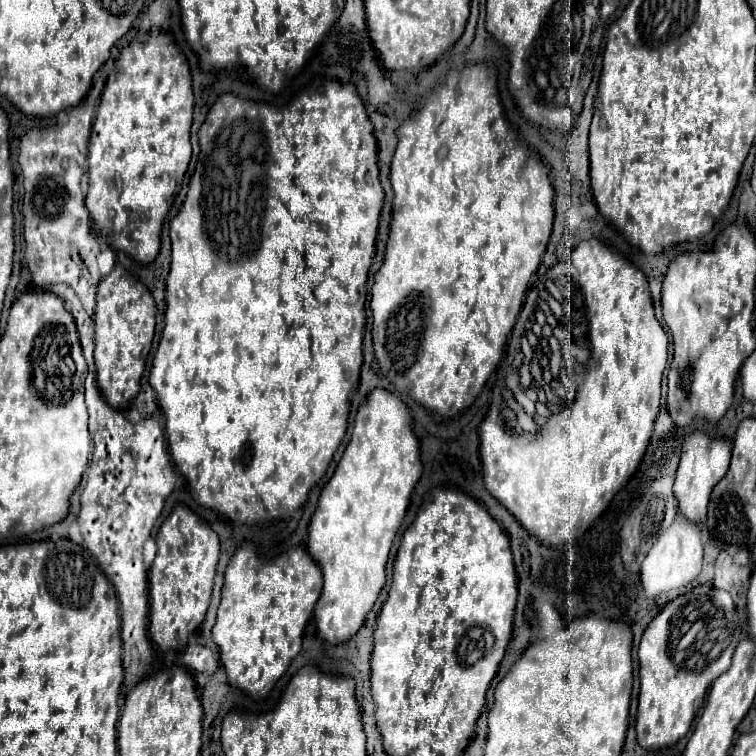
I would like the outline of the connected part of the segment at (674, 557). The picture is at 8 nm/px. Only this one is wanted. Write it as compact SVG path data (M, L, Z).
M677 515L673 525L657 539L657 543L643 561L641 583L645 595L649 599L655 599L673 589L689 585L691 581L695 581L695 577L701 571L701 559L703 559L703 543L701 543L699 527L691 527L691 523L683 523L683 519L679 519Z

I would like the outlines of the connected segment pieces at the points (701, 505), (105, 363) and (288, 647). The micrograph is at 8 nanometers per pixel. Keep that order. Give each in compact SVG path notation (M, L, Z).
M693 433L691 437L687 437L687 441L683 445L679 469L675 473L675 485L673 485L675 497L679 501L679 515L697 523L701 529L705 529L711 491L723 479L723 475L729 471L729 461L731 461L731 441L711 439L705 433Z
M117 265L97 287L95 307L95 365L97 385L107 403L127 411L139 393L141 375L155 335L155 303L147 287Z
M245 543L231 557L225 571L225 585L221 593L221 605L217 611L217 623L213 627L213 639L219 645L219 655L223 669L227 673L229 685L247 693L253 699L265 699L279 677L287 671L291 661L301 651L303 631L312 619L314 607L321 595L323 575L319 565L309 557L305 547L291 549L289 553L281 553L273 561L265 561L257 555L251 543Z

